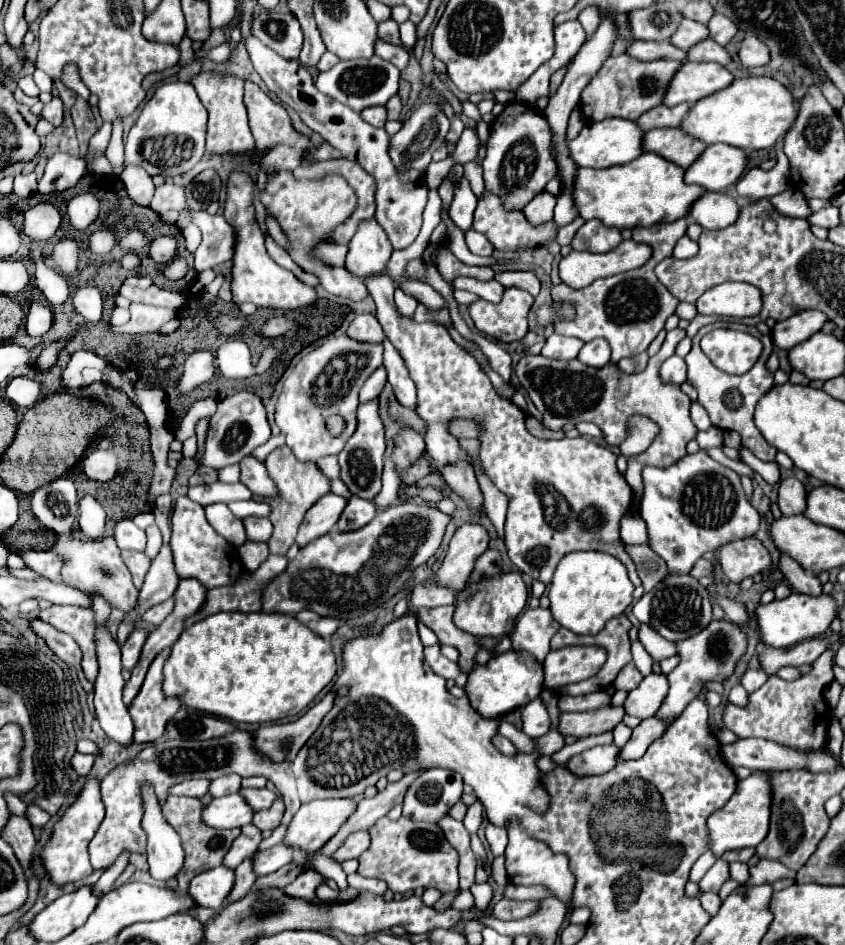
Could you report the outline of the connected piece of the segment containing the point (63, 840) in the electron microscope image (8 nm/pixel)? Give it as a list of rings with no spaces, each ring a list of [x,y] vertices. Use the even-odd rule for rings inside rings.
[[[87,779],[85,789],[81,791],[79,799],[55,823],[53,835],[41,851],[43,865],[45,865],[45,869],[51,875],[51,881],[55,885],[63,885],[63,883],[69,883],[69,881],[83,879],[93,871],[93,867],[89,863],[89,855],[87,855],[87,845],[89,845],[89,839],[95,835],[97,827],[101,825],[103,815],[105,815],[105,807],[103,807],[101,795],[99,795],[99,783],[93,781],[93,779]]]

